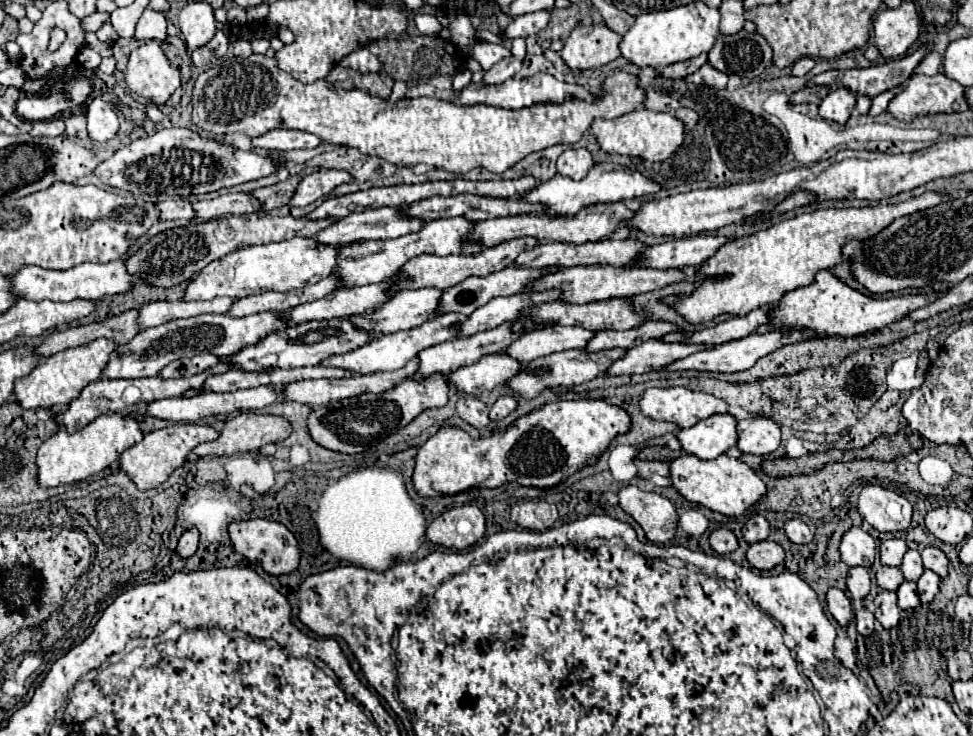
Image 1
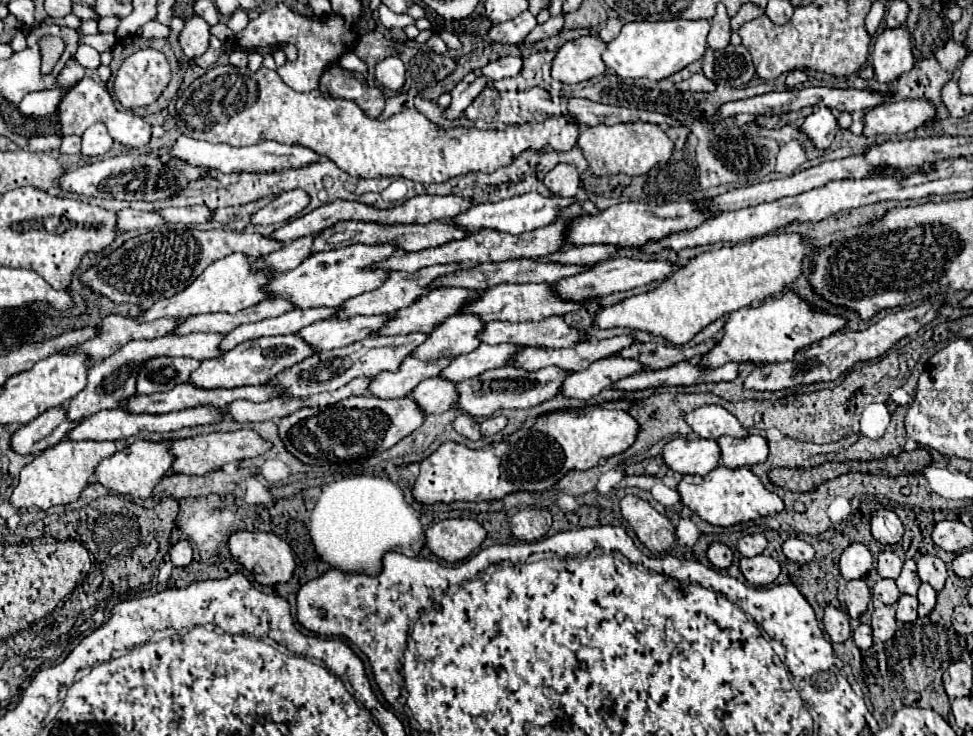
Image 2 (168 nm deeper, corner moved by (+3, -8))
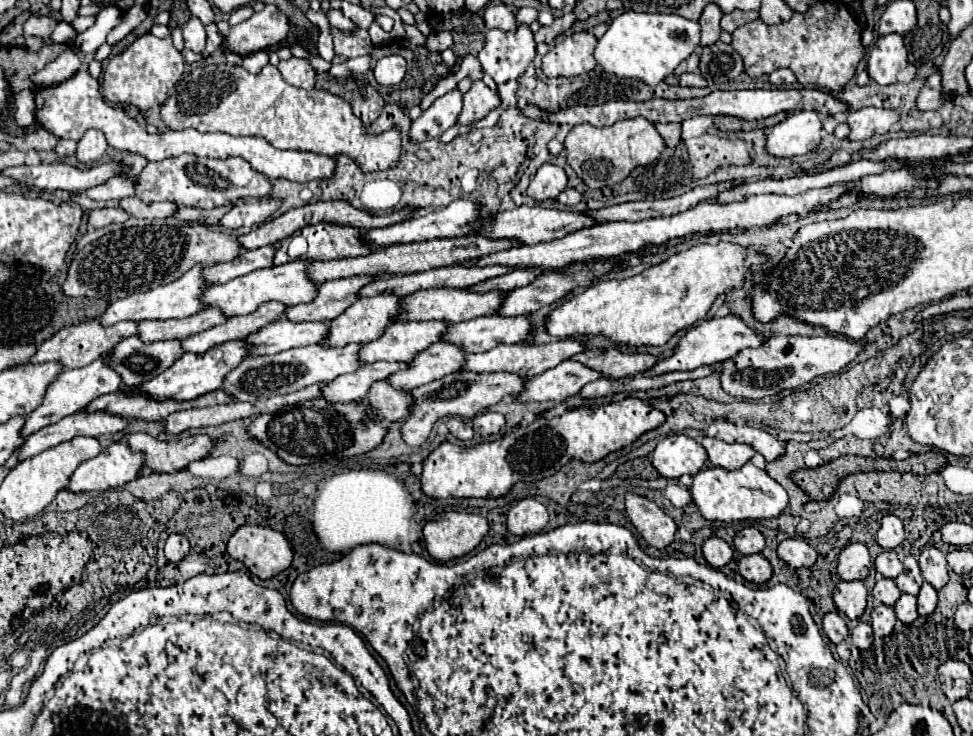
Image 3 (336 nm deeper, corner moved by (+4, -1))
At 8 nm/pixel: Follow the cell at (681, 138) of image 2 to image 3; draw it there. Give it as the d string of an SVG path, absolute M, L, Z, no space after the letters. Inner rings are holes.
M656 123L660 137L664 139L666 147L676 147L680 143L680 125L678 123Z

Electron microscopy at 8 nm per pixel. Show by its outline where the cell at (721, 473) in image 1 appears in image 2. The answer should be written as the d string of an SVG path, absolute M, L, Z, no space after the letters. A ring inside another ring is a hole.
M721 464L715 470L711 470L707 476L687 474L677 484L677 492L687 508L691 508L701 520L715 526L733 526L767 514L777 514L783 510L781 498L765 490L761 480L749 468L727 468Z

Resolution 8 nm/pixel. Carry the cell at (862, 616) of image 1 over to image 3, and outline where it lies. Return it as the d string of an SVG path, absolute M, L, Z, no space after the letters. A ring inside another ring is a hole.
M858 623L856 627L854 627L854 631L852 631L852 643L860 649L860 651L864 651L864 649L870 649L870 645L872 645L872 627L868 625L868 623Z

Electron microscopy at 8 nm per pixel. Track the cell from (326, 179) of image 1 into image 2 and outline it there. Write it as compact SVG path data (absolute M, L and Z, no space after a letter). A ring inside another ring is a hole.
M289 190L283 192L279 198L275 198L271 204L267 204L265 208L261 208L253 218L251 224L275 224L275 222L287 222L291 218L295 218L299 212L303 212L303 208L311 202L311 196L301 190Z

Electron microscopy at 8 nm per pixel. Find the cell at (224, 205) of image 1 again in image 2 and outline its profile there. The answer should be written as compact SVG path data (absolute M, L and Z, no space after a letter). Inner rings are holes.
M207 206L163 208L159 214L167 222L181 222L181 224L203 224L203 222L211 222L211 216L213 216L213 212Z

